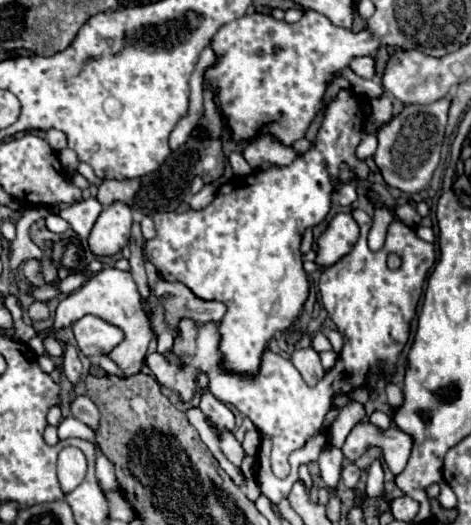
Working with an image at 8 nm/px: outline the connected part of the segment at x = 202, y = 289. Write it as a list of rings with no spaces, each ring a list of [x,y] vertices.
[[[341,90],[339,96],[327,106],[327,112],[325,112],[325,120],[319,128],[319,134],[317,134],[317,140],[315,140],[315,148],[309,150],[307,154],[299,156],[291,166],[283,166],[283,168],[277,168],[277,166],[271,166],[267,170],[261,170],[261,172],[253,172],[245,178],[239,178],[235,182],[227,182],[219,188],[215,200],[205,208],[205,210],[189,210],[189,212],[183,212],[183,214],[177,214],[177,212],[161,212],[161,214],[155,214],[153,216],[153,222],[155,222],[155,228],[157,228],[157,236],[149,242],[145,242],[145,256],[149,258],[149,262],[157,268],[157,272],[161,274],[163,280],[167,282],[183,282],[185,286],[189,286],[199,298],[203,300],[221,300],[227,304],[227,314],[223,316],[221,320],[221,352],[225,354],[225,368],[231,370],[231,372],[249,372],[249,374],[255,374],[259,370],[259,364],[261,364],[261,356],[263,352],[267,350],[267,342],[277,334],[277,332],[283,332],[287,330],[295,320],[297,316],[301,314],[303,310],[303,304],[307,300],[307,294],[309,294],[309,282],[307,282],[307,276],[305,276],[305,270],[303,270],[303,262],[301,262],[301,250],[299,250],[299,244],[301,244],[301,236],[305,232],[305,228],[309,226],[315,226],[319,224],[329,208],[331,208],[331,194],[335,190],[335,182],[337,182],[337,172],[339,172],[339,166],[341,162],[347,162],[351,166],[351,170],[355,170],[355,176],[359,180],[365,180],[367,178],[367,170],[361,166],[363,160],[357,160],[355,156],[355,148],[357,144],[361,142],[361,134],[363,134],[363,124],[365,124],[365,114],[363,114],[363,108],[359,104],[359,100],[353,98],[353,92],[351,90]]]

